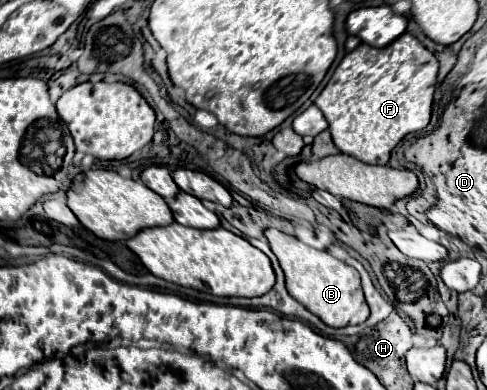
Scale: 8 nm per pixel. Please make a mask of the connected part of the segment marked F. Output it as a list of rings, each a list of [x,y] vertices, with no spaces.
[[[402,33],[394,43],[382,49],[362,43],[354,51],[344,55],[344,59],[334,69],[328,85],[316,97],[314,105],[326,117],[332,139],[342,153],[352,155],[368,165],[386,165],[392,149],[404,135],[422,131],[428,125],[432,95],[436,87],[436,73],[438,73],[436,57],[426,47],[422,47],[420,41],[410,33]]]

